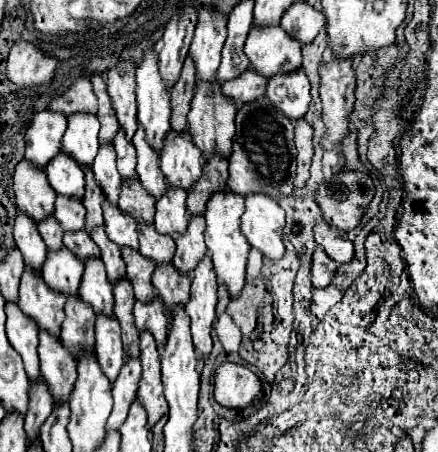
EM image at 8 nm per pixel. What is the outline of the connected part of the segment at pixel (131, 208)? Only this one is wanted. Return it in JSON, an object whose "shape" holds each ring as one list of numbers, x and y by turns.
{"shape":[[124,181,122,183,122,191,120,191,120,201,118,207,124,215,134,217,136,223,146,221,152,223,154,221,154,203,152,197,148,197,148,193,144,193,144,189,140,189,140,181]]}

